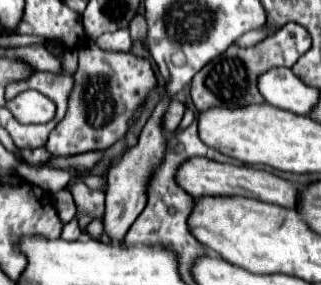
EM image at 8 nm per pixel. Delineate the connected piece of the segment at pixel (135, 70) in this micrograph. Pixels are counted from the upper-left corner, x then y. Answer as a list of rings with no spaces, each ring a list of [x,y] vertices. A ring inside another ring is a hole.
[[[95,42],[79,48],[79,68],[73,76],[75,88],[69,98],[67,116],[49,134],[45,148],[53,156],[75,156],[91,150],[107,150],[129,130],[127,122],[135,108],[147,98],[157,84],[153,68],[147,60],[131,52],[105,52]]]

